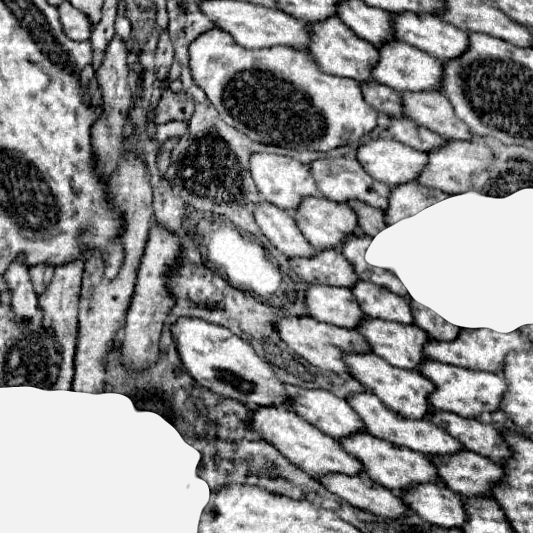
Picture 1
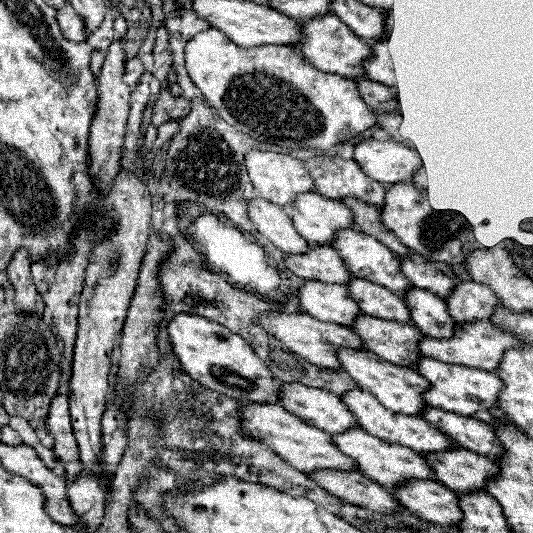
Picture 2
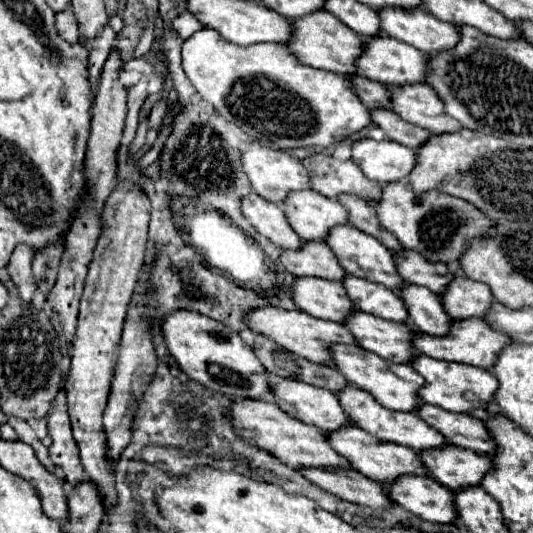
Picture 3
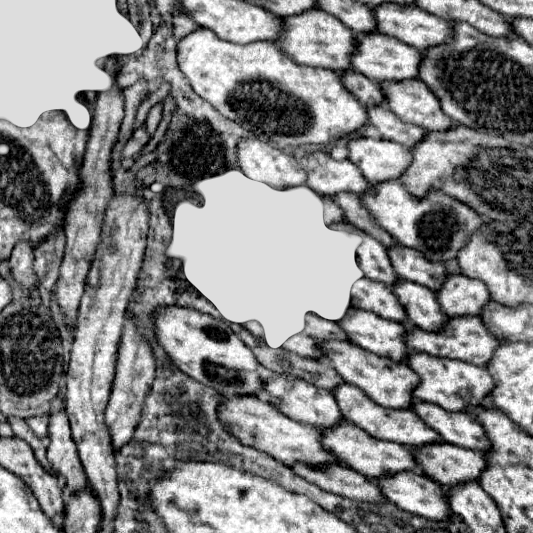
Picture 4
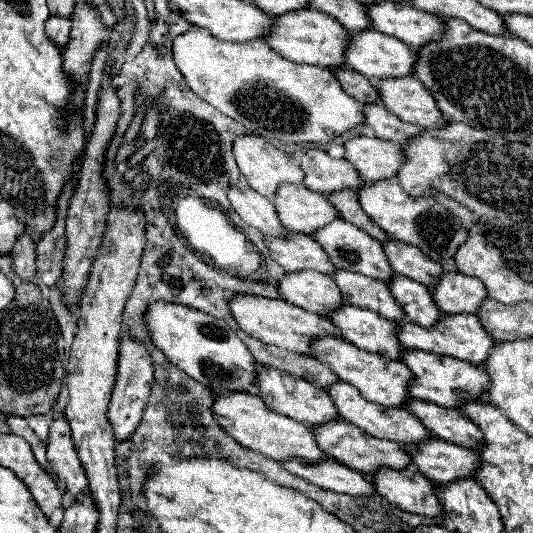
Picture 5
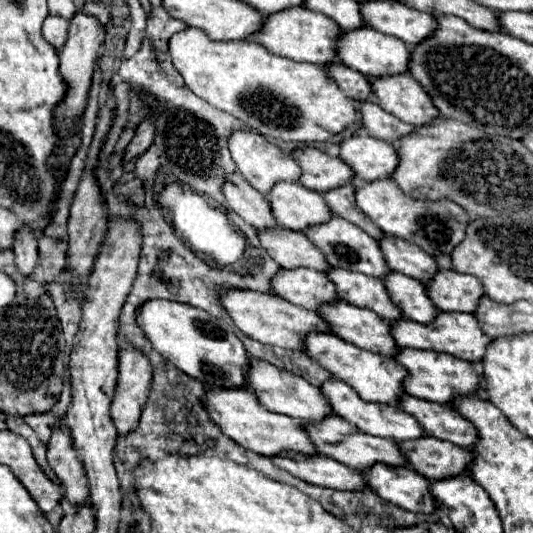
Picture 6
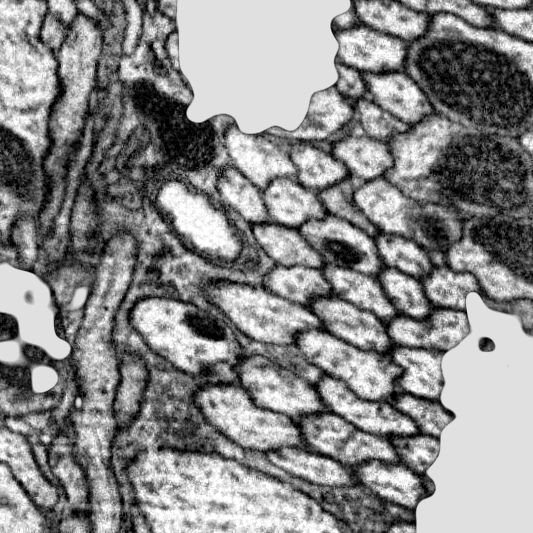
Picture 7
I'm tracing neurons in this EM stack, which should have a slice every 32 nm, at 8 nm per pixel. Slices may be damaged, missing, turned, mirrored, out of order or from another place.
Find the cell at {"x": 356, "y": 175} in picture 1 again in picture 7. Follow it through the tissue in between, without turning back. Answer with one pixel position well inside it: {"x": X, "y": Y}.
{"x": 318, "y": 171}

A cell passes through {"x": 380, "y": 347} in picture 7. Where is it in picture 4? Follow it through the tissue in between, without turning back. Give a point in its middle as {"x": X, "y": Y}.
{"x": 388, "y": 339}

